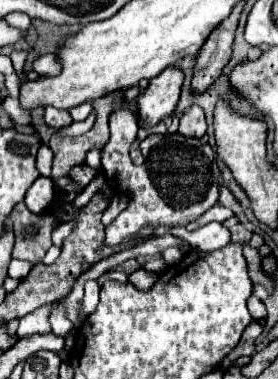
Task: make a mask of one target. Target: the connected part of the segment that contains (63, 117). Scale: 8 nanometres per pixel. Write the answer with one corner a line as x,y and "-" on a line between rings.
45,108
45,122
51,128
63,128
69,126
73,120
69,116
67,110
59,110
59,108

